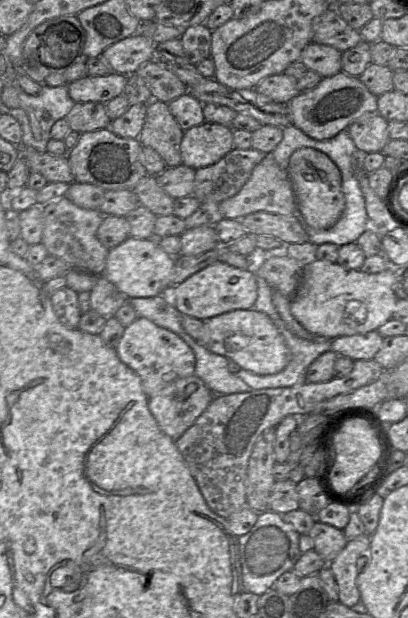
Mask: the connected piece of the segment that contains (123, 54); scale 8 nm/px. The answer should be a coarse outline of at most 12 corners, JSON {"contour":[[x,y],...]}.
{"contour":[[137,32],[107,47],[111,71],[131,75],[153,59],[154,46]]}

